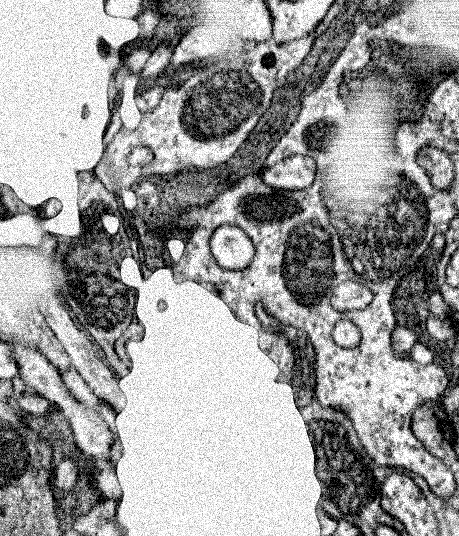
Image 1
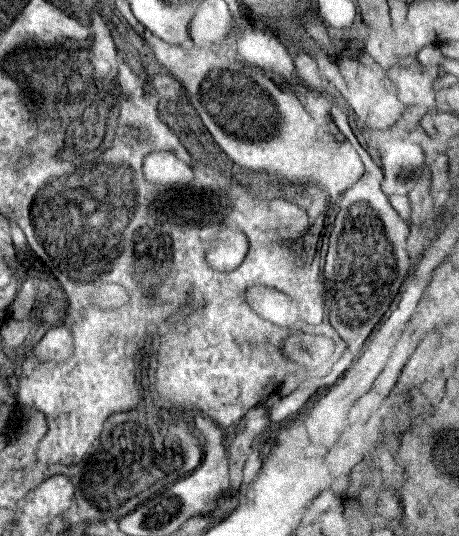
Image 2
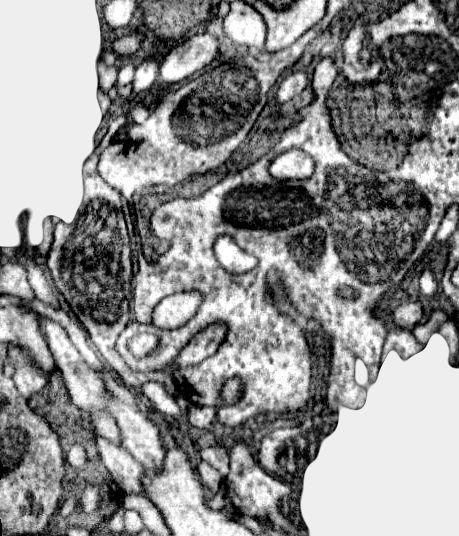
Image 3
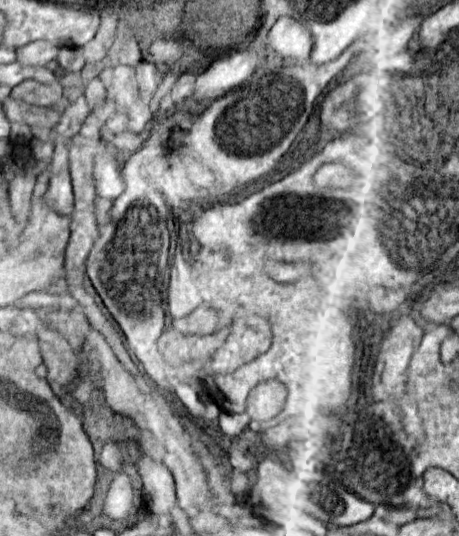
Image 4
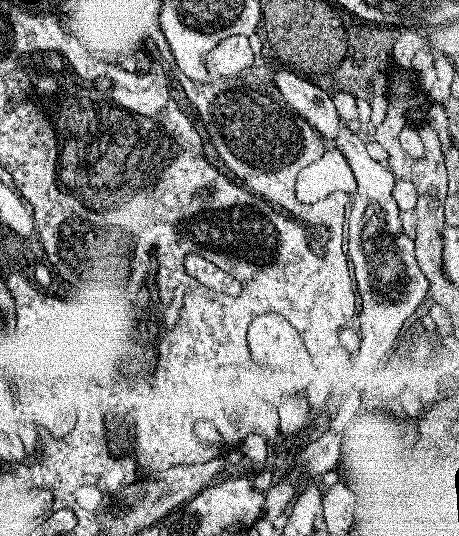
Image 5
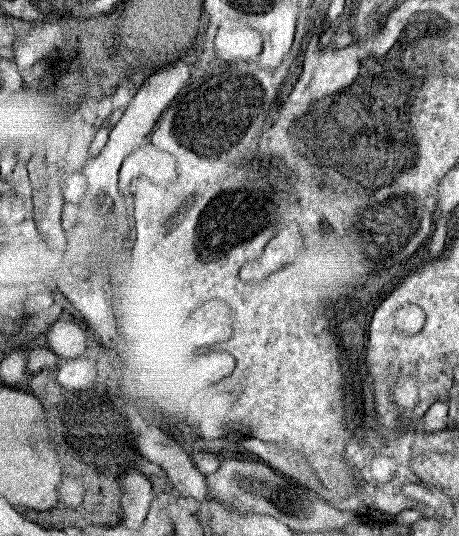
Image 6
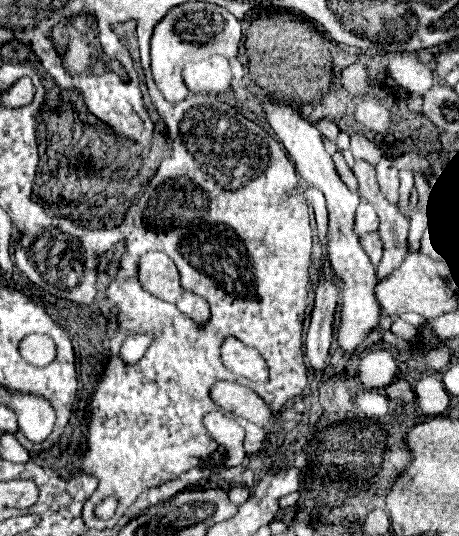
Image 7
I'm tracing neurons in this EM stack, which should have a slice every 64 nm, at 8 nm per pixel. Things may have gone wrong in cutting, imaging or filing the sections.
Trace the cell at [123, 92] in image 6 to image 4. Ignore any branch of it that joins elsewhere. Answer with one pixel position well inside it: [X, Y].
[184, 88]

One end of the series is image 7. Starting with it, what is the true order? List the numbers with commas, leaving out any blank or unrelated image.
7, 6, 5, 4, 3, 2, 1

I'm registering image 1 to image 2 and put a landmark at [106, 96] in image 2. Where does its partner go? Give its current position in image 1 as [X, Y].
[352, 96]

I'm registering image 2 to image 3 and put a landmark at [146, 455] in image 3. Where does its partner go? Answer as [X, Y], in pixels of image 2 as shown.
[312, 455]

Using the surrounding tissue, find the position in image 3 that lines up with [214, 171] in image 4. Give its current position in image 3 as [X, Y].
[172, 165]

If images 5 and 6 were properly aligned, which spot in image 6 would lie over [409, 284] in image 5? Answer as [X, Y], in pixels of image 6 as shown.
[71, 274]

